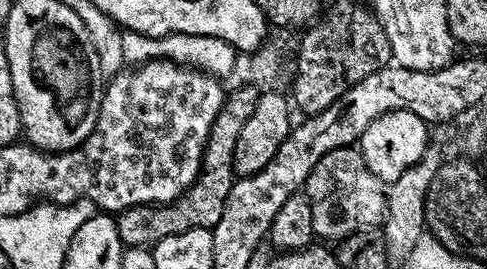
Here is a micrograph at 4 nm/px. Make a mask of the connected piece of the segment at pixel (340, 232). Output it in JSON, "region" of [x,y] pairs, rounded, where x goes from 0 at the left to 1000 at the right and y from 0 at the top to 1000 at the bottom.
{"region":[[[729,543],[667,565],[667,580],[659,580],[659,595],[651,595],[651,610],[643,610],[643,632],[634,639],[626,717],[643,773],[647,885],[682,900],[680,907],[702,900],[735,855],[776,844],[795,788],[791,680],[766,654],[766,639],[758,639],[745,569]]]}

